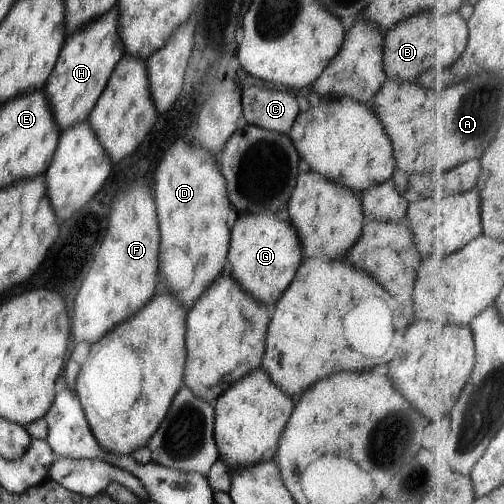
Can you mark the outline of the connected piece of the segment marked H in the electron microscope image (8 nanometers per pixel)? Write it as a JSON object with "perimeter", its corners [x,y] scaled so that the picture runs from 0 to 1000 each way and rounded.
{"perimeter":[[[226,8],[222,20],[206,28],[206,36],[190,36],[187,44],[167,52],[167,60],[151,60],[151,67],[129,77],[111,131],[87,169],[87,187],[95,194],[103,234],[119,254],[119,262],[159,242],[171,242],[190,202],[202,190],[226,135],[246,109],[234,56],[238,56],[234,20]]]}

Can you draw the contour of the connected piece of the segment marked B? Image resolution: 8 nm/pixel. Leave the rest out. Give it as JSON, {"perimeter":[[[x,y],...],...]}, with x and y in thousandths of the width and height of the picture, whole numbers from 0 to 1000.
{"perimeter":[[[931,22],[897,28],[837,26],[812,32],[786,46],[762,71],[762,147],[782,159],[829,161],[843,139],[893,135],[927,103],[935,81]]]}

